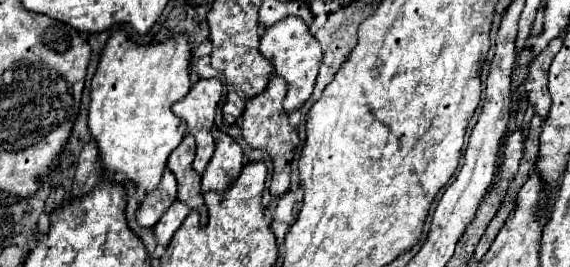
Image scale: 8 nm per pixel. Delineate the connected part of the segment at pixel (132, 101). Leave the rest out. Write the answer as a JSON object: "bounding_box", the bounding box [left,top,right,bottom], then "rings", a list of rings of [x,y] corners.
{"bounding_box":[88,29,192,193],"rings":[[[120,29],[112,33],[102,49],[92,79],[88,127],[98,141],[104,167],[130,179],[142,193],[160,183],[168,155],[186,133],[186,123],[172,113],[172,105],[188,95],[192,87],[190,59],[190,43],[182,33],[164,43],[138,45]]]}

